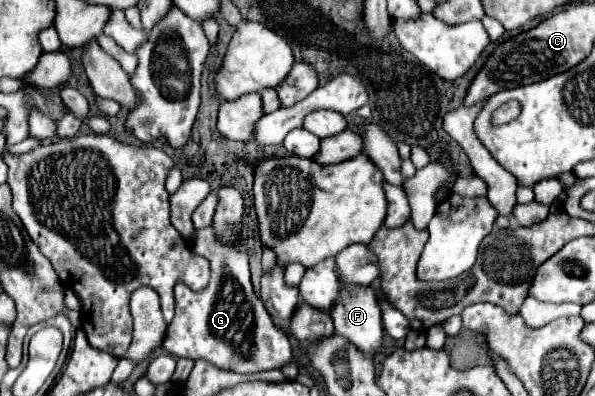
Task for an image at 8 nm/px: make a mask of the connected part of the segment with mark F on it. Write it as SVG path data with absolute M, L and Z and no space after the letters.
M340 283L340 287L344 289L344 299L334 307L332 313L336 331L362 353L378 355L378 351L384 347L384 329L374 291L370 287L346 283Z

